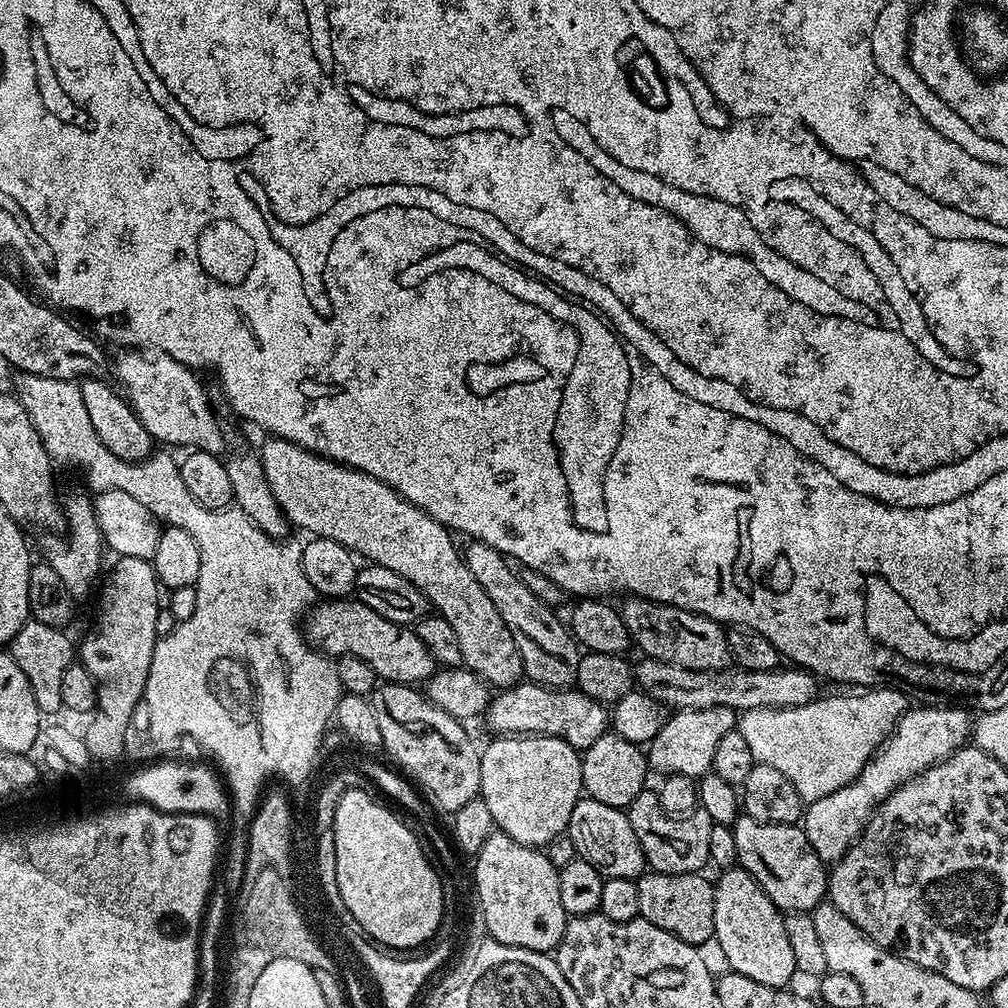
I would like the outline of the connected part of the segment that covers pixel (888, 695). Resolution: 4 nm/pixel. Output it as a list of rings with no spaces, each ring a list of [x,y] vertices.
[[[877,686],[875,688],[857,691],[857,693],[857,696],[821,695],[819,698],[811,700],[809,704],[803,704],[797,708],[755,708],[749,712],[742,712],[738,716],[738,730],[742,734],[742,738],[746,738],[746,743],[750,745],[750,754],[754,754],[756,763],[774,766],[774,770],[780,771],[781,774],[786,774],[786,778],[790,778],[794,790],[798,790],[801,801],[811,802],[818,798],[826,798],[826,794],[834,794],[834,790],[842,790],[842,786],[846,786],[858,778],[858,774],[868,765],[868,761],[876,755],[884,741],[891,736],[896,728],[896,723],[902,719],[910,707],[909,697],[901,689],[891,686]]]

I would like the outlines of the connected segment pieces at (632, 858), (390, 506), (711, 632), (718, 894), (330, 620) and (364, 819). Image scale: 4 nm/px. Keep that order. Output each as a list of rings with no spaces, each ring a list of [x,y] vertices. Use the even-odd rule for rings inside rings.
[[[581,798],[574,806],[574,814],[570,814],[566,834],[574,842],[577,857],[590,862],[590,866],[594,866],[594,870],[598,870],[607,879],[635,881],[646,871],[642,846],[638,846],[638,837],[634,835],[634,826],[630,826],[630,818],[625,809]]]
[[[268,438],[265,441],[258,448],[262,470],[266,470],[266,482],[270,482],[270,490],[274,490],[274,498],[278,500],[278,506],[286,514],[293,529],[305,528],[313,537],[332,539],[357,557],[365,556],[365,561],[408,579],[425,595],[438,615],[450,622],[462,650],[463,667],[470,669],[476,677],[496,690],[521,683],[524,668],[514,638],[505,622],[502,622],[489,594],[478,584],[478,578],[470,574],[461,549],[458,544],[456,548],[452,541],[453,533],[449,529],[443,528],[437,520],[430,518],[430,514],[399,496],[390,485],[370,474],[339,464],[336,460],[327,460],[325,456],[318,456],[314,452],[307,452],[305,448],[289,440]]]
[[[629,595],[625,600],[628,601],[618,608],[620,617],[631,643],[635,647],[637,644],[647,659],[670,662],[686,670],[722,670],[733,663],[725,625],[702,614],[662,602],[643,600],[640,596]]]
[[[739,866],[723,869],[714,880],[714,944],[720,947],[731,971],[746,974],[762,986],[787,989],[797,975],[794,954],[786,939],[785,913],[770,902],[766,890]]]
[[[332,598],[327,602],[317,603],[307,613],[302,631],[308,643],[325,656],[362,658],[370,666],[370,670],[374,670],[377,678],[389,684],[416,686],[427,681],[438,668],[430,650],[426,650],[422,638],[418,638],[418,634],[411,627],[387,621],[356,598]]]
[[[363,787],[349,788],[341,796],[341,800],[338,802],[337,809],[334,810],[334,820],[332,824],[333,830],[333,842],[334,850],[337,856],[337,884],[338,890],[341,891],[342,902],[345,903],[346,910],[350,912],[354,919],[357,920],[358,926],[368,940],[375,942],[377,945],[383,946],[388,950],[396,950],[392,948],[416,948],[419,944],[424,944],[433,939],[437,935],[437,932],[442,925],[442,921],[445,919],[444,911],[444,896],[443,886],[441,884],[442,876],[433,864],[430,863],[426,854],[423,853],[422,846],[420,845],[421,837],[416,836],[391,812],[387,803],[379,804],[374,797],[368,792],[363,792]]]

